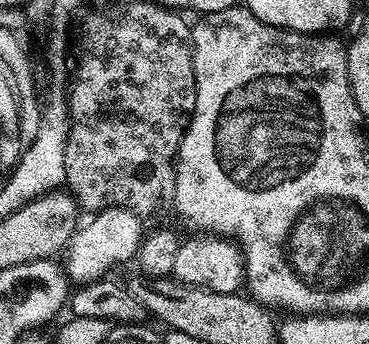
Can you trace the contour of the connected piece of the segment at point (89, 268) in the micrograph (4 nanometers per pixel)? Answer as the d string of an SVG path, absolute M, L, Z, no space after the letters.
M102 209L88 220L92 221L86 222L85 225L83 222L73 233L72 240L68 242L66 252L62 257L64 272L76 283L107 278L111 274L108 272L115 265L120 265L123 261L131 262L140 252L142 221L129 209Z

